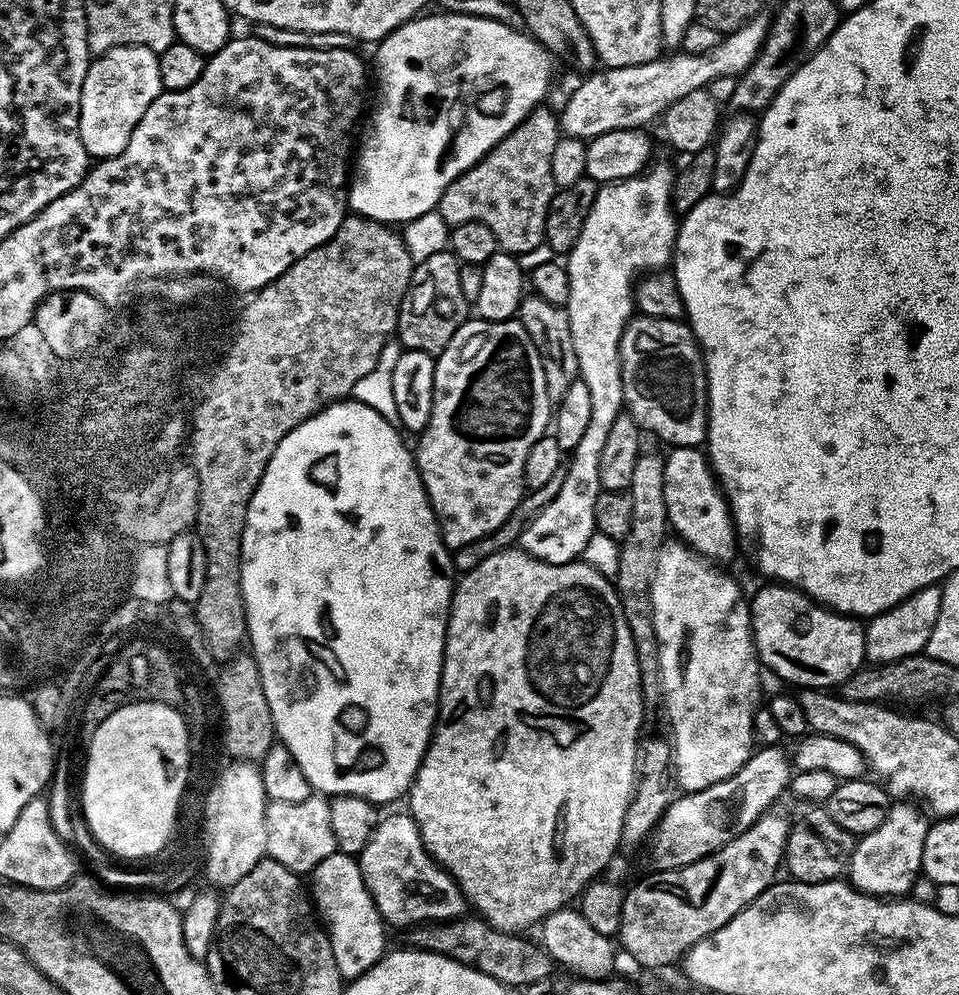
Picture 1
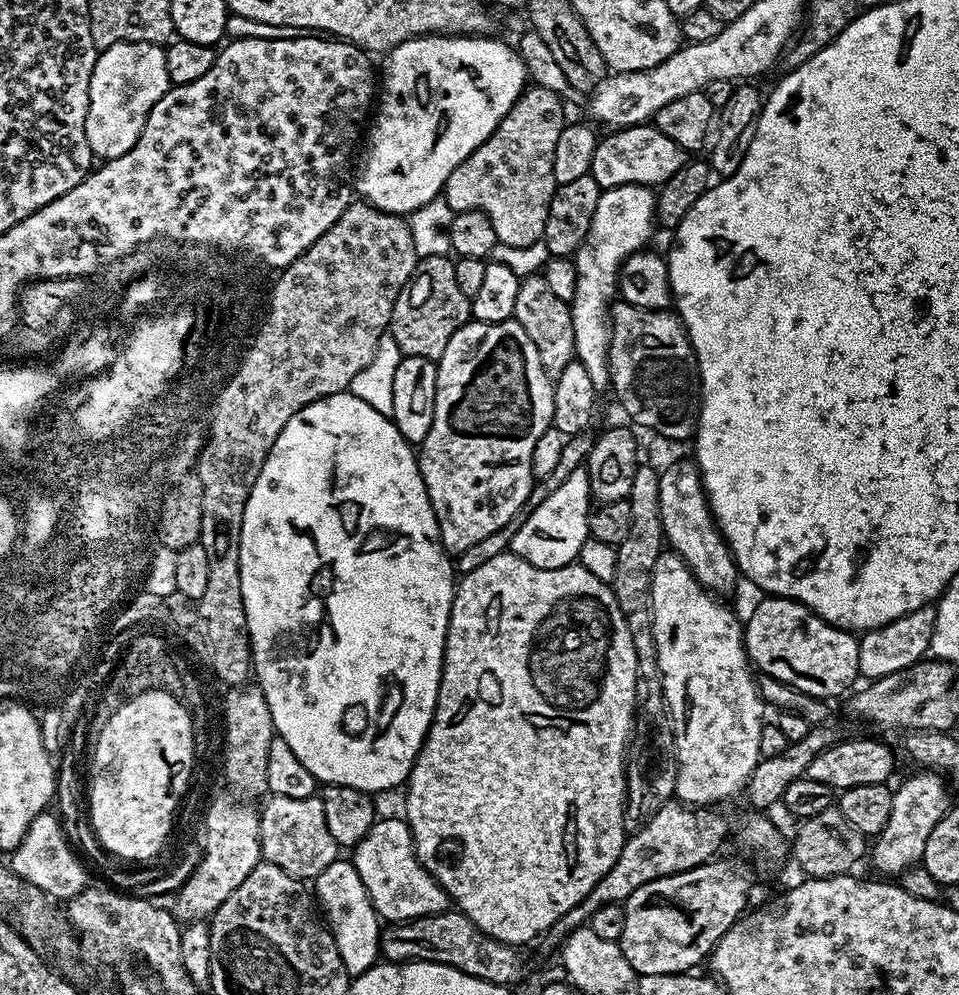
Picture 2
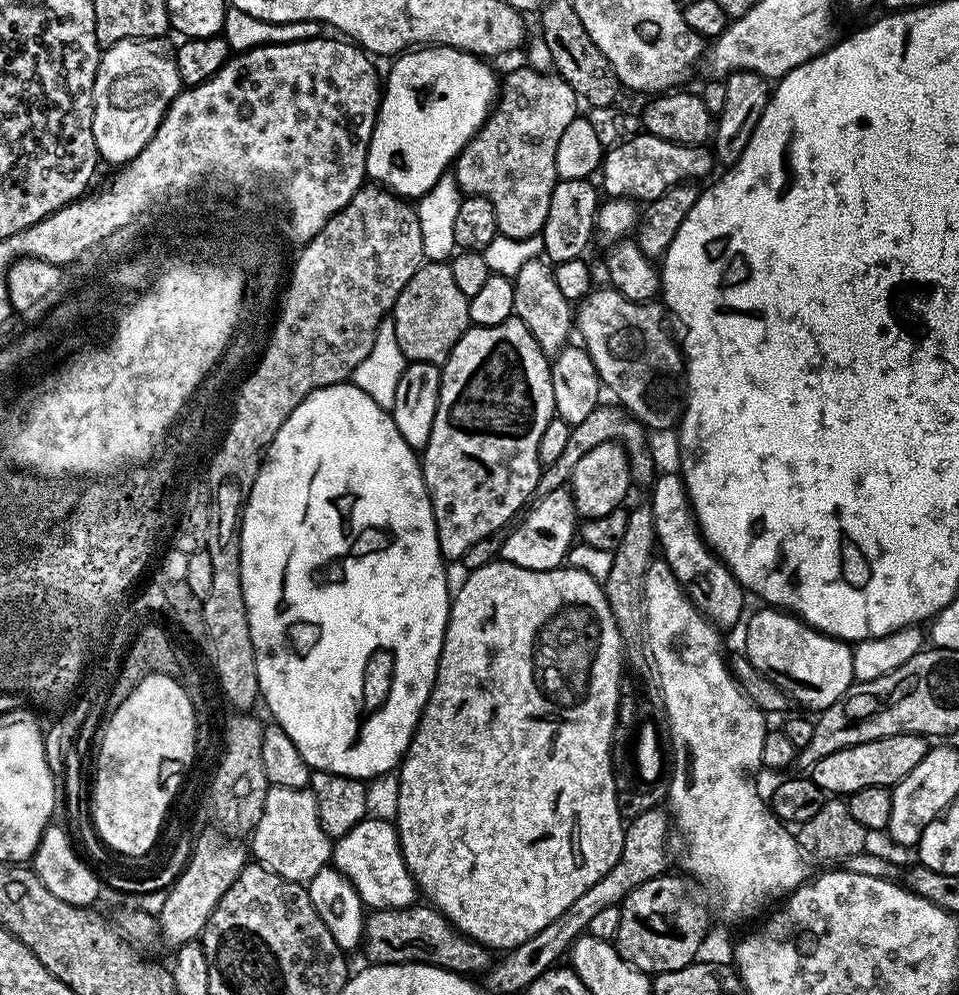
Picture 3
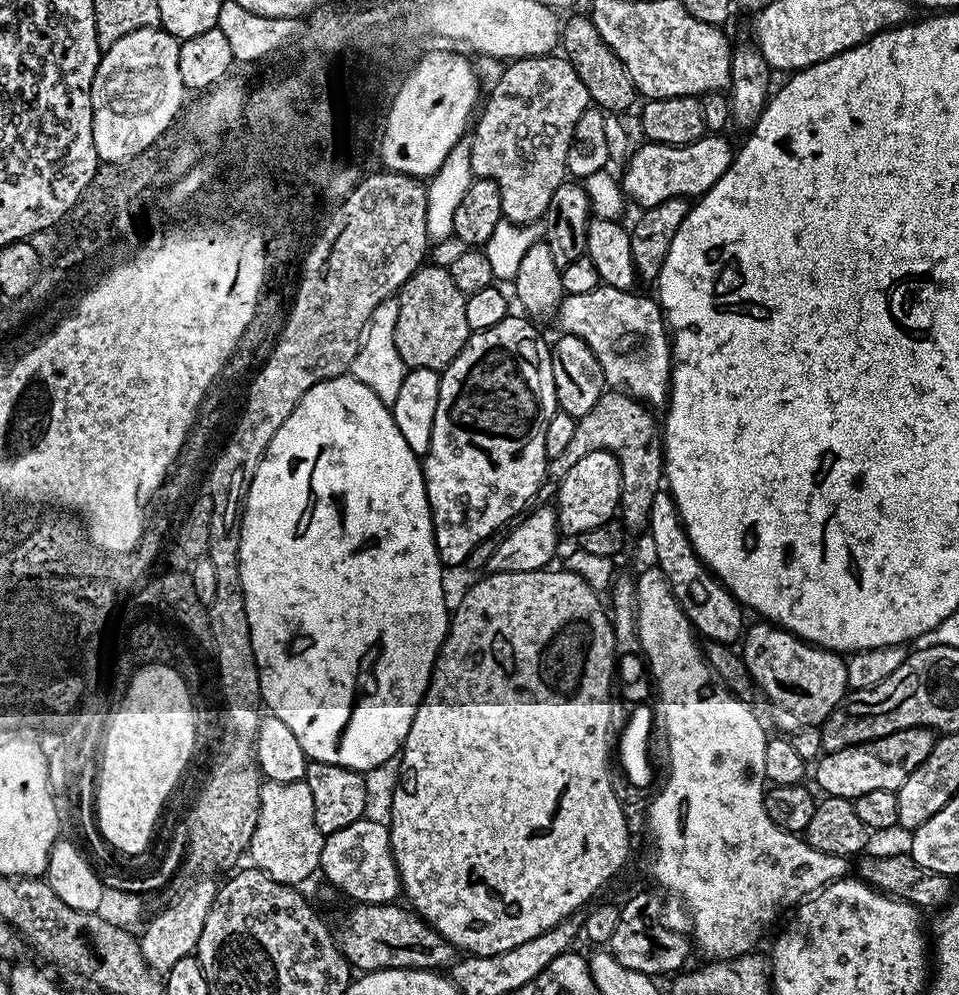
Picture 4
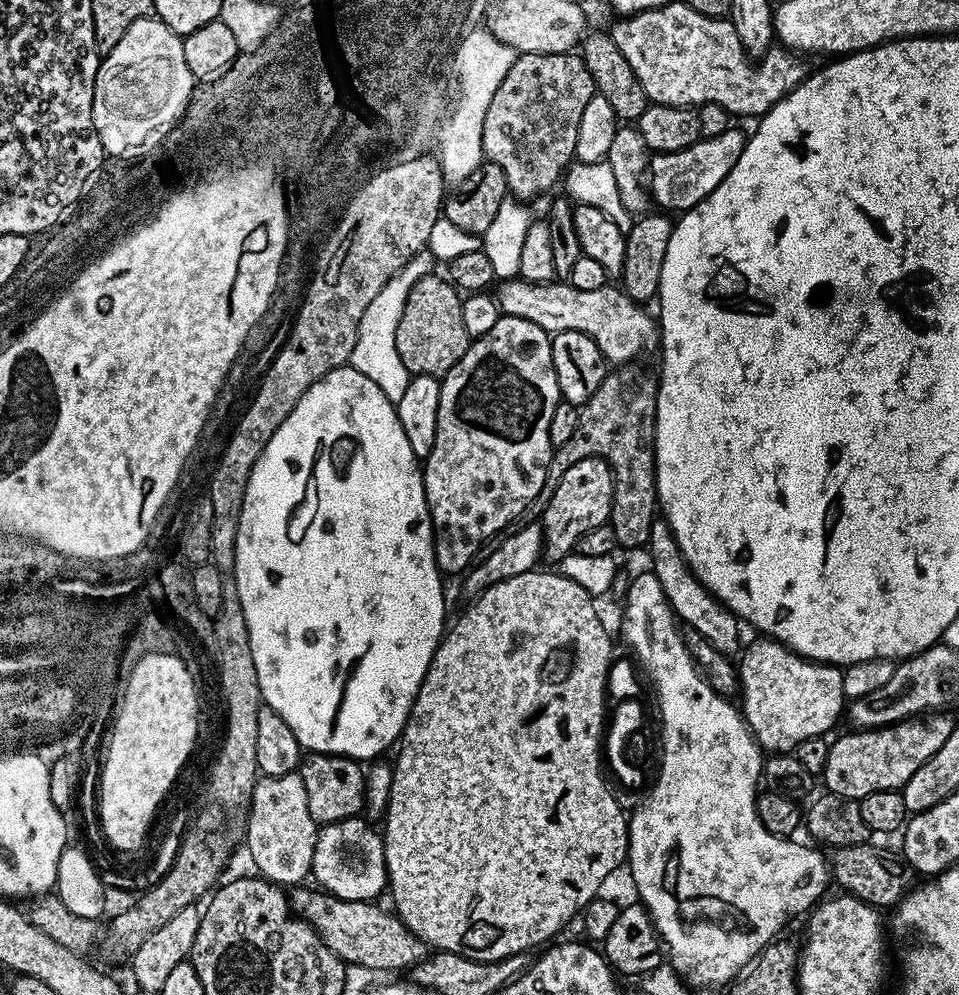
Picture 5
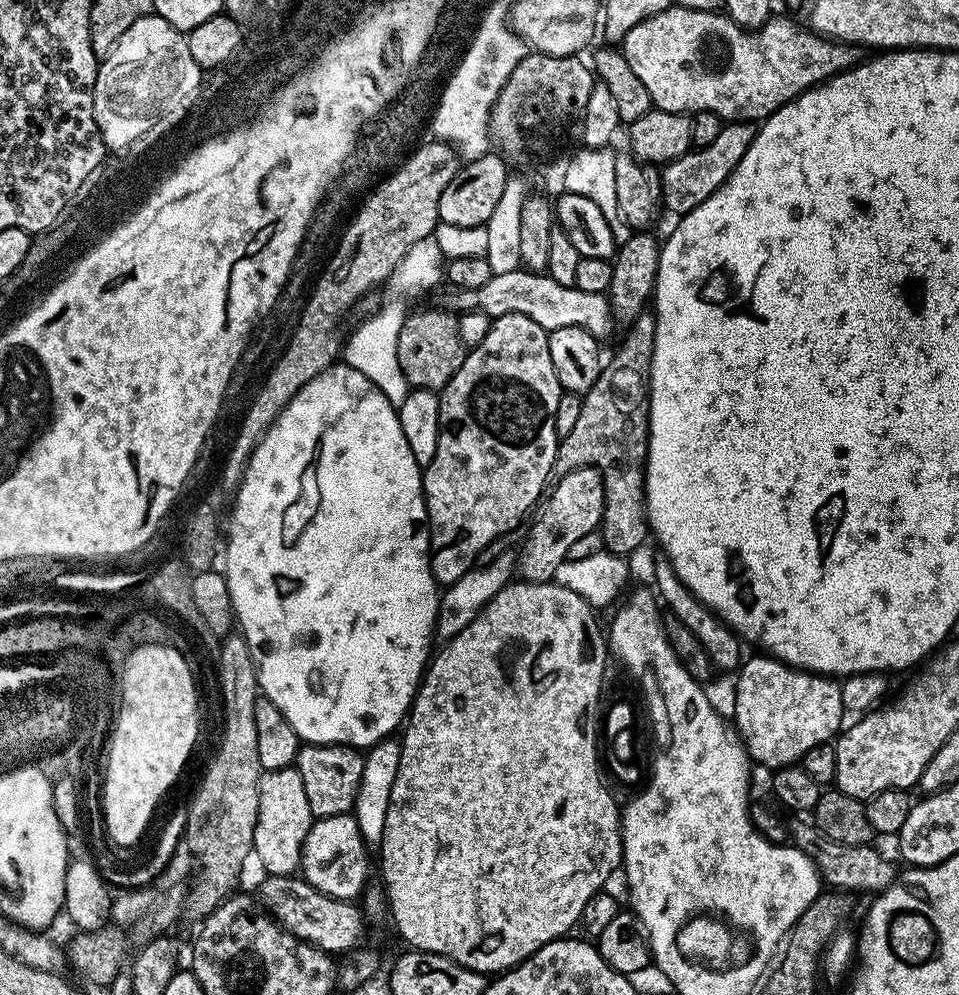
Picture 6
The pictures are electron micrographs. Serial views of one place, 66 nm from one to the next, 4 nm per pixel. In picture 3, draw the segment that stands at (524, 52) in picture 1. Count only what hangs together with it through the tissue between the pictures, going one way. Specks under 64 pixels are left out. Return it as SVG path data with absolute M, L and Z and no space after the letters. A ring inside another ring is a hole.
M420 46L397 55L391 64L388 76L386 72L380 109L376 112L376 125L366 154L366 176L369 181L398 196L419 198L449 171L461 150L484 125L498 99L498 76L496 80L487 59L464 52L461 48Z

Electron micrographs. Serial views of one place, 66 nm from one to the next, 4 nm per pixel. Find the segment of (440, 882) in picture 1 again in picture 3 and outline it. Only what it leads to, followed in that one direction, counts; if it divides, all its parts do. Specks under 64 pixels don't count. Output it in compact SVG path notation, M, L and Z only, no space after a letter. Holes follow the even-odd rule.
M372 819L358 821L354 830L333 843L331 863L358 890L361 902L369 909L411 908L417 903L418 889L404 861L395 823L391 819Z

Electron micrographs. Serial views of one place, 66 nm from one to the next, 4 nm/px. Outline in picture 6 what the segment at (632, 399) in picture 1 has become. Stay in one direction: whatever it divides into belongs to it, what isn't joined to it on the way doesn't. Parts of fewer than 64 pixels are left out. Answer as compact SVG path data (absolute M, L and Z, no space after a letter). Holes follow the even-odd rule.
M523 267L511 270L510 273L493 275L490 282L486 282L486 286L479 290L457 291L455 295L461 309L479 309L493 318L511 312L526 314L526 318L534 318L534 322L538 322L538 326L545 328L548 333L562 326L582 326L591 336L605 338L611 334L614 325L612 304L605 293L586 294L586 290L561 286L547 274L530 272Z

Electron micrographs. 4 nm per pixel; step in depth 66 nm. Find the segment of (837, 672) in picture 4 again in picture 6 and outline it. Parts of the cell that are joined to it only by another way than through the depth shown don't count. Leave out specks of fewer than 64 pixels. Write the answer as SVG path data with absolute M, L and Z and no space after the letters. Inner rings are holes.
M759 655L749 660L747 657L735 673L734 727L755 763L757 760L765 764L768 770L799 765L806 750L829 743L841 731L846 713L842 706L840 684L827 676L794 668L774 656Z

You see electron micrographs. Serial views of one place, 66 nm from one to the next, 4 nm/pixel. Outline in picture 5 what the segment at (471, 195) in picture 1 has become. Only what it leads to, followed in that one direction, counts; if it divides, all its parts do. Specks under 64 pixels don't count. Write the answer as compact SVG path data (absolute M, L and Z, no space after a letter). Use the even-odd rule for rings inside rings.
M575 51L517 55L502 86L494 90L486 122L482 122L484 159L506 174L508 191L516 200L529 202L561 183L576 154L582 110L594 95L596 84L583 55Z

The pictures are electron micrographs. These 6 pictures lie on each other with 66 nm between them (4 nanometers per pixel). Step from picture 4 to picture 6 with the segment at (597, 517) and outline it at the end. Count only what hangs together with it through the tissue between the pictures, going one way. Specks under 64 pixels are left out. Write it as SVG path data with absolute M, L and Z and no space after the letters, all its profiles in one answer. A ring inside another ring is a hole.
M572 466L565 472L568 473L557 482L556 489L554 484L547 493L543 501L544 509L542 504L540 517L533 522L532 529L528 532L528 541L525 542L524 549L519 549L518 552L519 575L533 584L549 583L555 577L558 566L562 566L562 562L568 559L570 546L574 546L574 542L578 542L582 534L593 531L594 526L599 525L606 516L604 477L601 476L600 469Z

